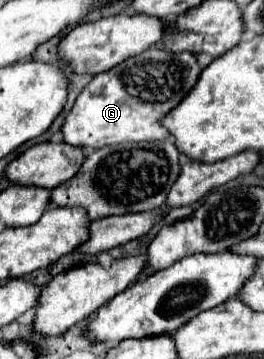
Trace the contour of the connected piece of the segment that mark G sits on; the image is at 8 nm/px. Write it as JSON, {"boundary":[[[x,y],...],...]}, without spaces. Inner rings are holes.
{"boundary":[[[149,48],[143,54],[127,58],[115,68],[97,74],[77,96],[61,126],[63,142],[77,148],[97,150],[125,142],[163,140],[169,132],[159,124],[159,120],[183,100],[187,90],[195,86],[199,72],[201,68],[197,58],[189,52],[169,54],[165,50]],[[129,84],[135,84],[137,96],[129,94]]]}

